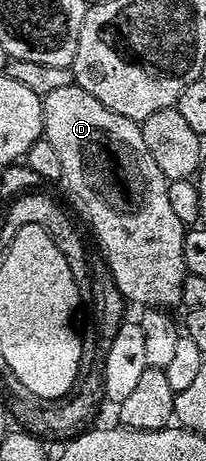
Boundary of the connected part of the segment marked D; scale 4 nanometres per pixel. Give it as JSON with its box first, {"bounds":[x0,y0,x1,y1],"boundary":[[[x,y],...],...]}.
{"bounds":[42,83,188,310],"boundary":[[[73,83],[42,97],[42,130],[60,158],[61,183],[66,184],[75,206],[90,223],[102,247],[99,248],[101,255],[106,257],[106,264],[123,297],[131,305],[146,304],[142,306],[150,310],[170,310],[173,304],[181,305],[182,283],[188,275],[184,266],[187,229],[168,203],[166,175],[156,166],[156,158],[148,154],[141,123],[124,118],[124,114],[116,114],[116,110],[108,110],[104,102],[96,102],[88,90]]]}

